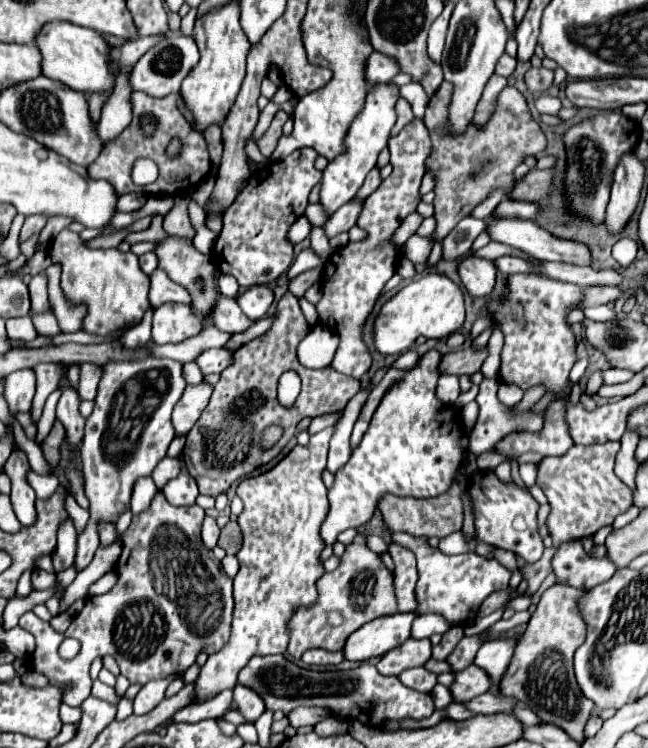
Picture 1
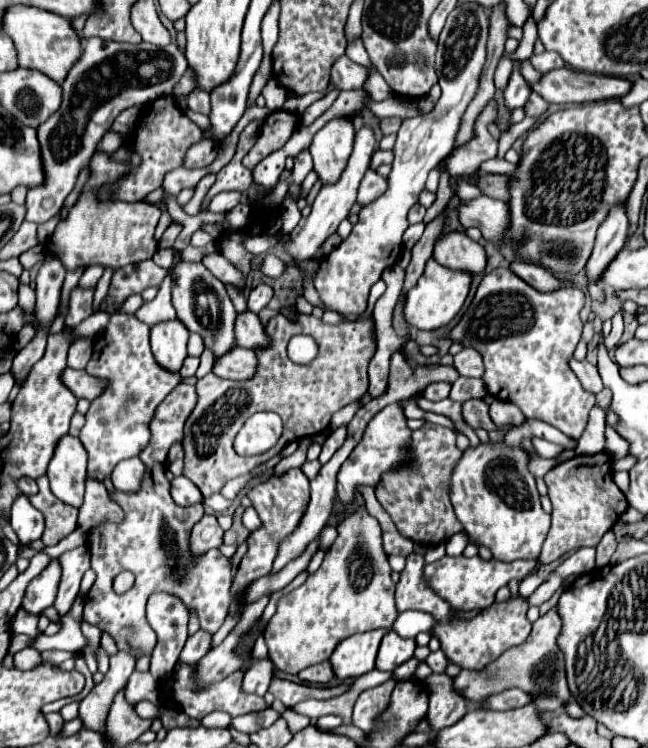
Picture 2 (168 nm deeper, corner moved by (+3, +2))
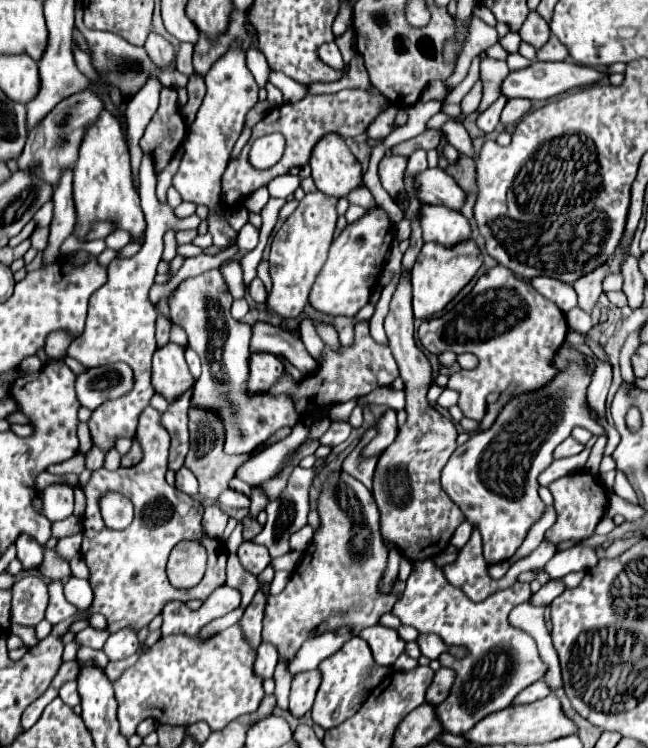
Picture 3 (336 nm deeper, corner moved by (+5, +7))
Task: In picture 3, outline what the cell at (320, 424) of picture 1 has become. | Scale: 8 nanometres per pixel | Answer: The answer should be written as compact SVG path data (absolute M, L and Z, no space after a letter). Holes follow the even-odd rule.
M253 487L253 495L251 495L251 507L249 507L249 517L251 519L257 519L257 515L265 509L265 505L267 505L267 497L263 495L263 491L261 489L257 489L257 487Z

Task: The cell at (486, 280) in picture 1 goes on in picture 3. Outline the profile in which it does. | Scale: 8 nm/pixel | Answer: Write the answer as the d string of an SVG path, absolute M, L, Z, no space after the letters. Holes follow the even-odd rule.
M425 205L419 209L419 221L423 229L423 241L437 241L445 247L453 247L455 243L471 237L469 221L455 209Z

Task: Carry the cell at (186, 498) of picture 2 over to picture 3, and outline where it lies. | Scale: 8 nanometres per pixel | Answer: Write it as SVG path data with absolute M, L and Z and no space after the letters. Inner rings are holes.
M181 467L175 475L177 475L177 489L179 491L183 491L187 495L195 495L197 493L197 479L187 467Z

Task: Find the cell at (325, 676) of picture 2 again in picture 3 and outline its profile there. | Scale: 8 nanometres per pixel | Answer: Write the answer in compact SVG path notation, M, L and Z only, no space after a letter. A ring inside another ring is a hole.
M303 671L293 677L291 695L289 695L289 713L297 719L301 719L313 705L315 693L319 689L321 675L319 671Z

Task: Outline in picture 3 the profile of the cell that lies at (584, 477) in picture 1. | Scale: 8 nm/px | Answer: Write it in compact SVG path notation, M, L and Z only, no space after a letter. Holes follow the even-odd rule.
M573 473L567 477L561 477L549 485L549 491L555 499L557 509L557 521L555 525L545 533L545 537L551 543L561 543L565 539L585 539L591 537L597 523L603 519L603 513L607 509L607 493L603 485L597 483L597 479L589 473Z

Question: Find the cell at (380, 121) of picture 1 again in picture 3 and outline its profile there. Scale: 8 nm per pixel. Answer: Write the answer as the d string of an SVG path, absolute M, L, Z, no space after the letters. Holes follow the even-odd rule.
M321 191L309 193L303 197L299 207L293 211L291 217L279 227L277 237L271 243L269 255L269 275L271 275L271 291L265 301L265 309L281 319L297 319L307 305L307 297L311 285L321 271L323 263L327 261L327 251L333 241L335 231L335 197L329 197Z

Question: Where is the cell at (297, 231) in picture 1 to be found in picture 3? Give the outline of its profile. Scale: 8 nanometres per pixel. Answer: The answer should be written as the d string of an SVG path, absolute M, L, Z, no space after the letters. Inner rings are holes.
M233 47L229 53L225 53L221 59L213 63L209 73L205 75L205 83L207 83L207 95L197 111L195 123L191 125L183 141L185 153L181 159L181 167L173 177L173 187L183 189L183 201L209 207L207 231L211 233L213 243L217 247L229 247L231 243L237 241L237 231L231 229L225 215L219 215L215 207L221 197L223 171L229 163L233 145L241 135L247 111L257 103L259 87L245 65L245 53L239 47Z

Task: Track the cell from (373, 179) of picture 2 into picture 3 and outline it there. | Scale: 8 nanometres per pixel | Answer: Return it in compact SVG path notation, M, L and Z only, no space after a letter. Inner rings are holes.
M385 155L379 163L379 177L383 183L383 189L391 195L393 201L405 199L405 185L403 185L403 173L407 167L407 157L403 155Z

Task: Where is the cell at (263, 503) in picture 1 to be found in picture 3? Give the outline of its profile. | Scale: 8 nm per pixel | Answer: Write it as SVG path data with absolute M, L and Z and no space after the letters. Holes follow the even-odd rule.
M241 543L237 549L237 557L239 557L241 565L253 575L259 575L271 561L269 551L257 543Z

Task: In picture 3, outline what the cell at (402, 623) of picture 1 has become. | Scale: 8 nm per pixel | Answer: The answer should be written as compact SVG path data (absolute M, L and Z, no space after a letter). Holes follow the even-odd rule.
M359 637L349 639L335 655L321 661L317 669L321 673L321 687L319 687L315 703L311 707L311 717L313 717L313 723L323 727L325 731L341 725L351 715L355 715L359 711L359 707L365 703L365 697L369 697L369 693L389 673L387 667L375 665L369 645Z

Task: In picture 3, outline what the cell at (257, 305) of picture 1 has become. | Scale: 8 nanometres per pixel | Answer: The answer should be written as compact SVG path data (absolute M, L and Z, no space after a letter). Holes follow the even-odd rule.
M255 277L255 279L251 281L251 285L249 285L249 295L251 295L251 299L253 299L255 303L265 303L267 291L265 291L265 285L263 285L263 281L261 281L259 277Z

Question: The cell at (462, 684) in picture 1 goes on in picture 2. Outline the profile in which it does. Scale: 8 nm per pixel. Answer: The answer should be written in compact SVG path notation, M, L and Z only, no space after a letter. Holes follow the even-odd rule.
M431 674L425 678L429 692L429 712L427 718L431 722L433 732L439 732L445 726L455 724L469 710L469 700L463 698L453 686L453 678L449 674Z

